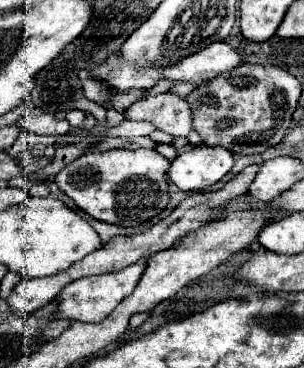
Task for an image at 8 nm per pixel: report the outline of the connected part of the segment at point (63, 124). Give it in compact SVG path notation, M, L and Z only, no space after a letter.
M46 112L40 114L38 118L22 116L18 124L22 124L26 130L32 130L34 134L40 134L40 136L54 136L54 134L64 134L70 130L68 120L60 120L54 114L46 114Z

